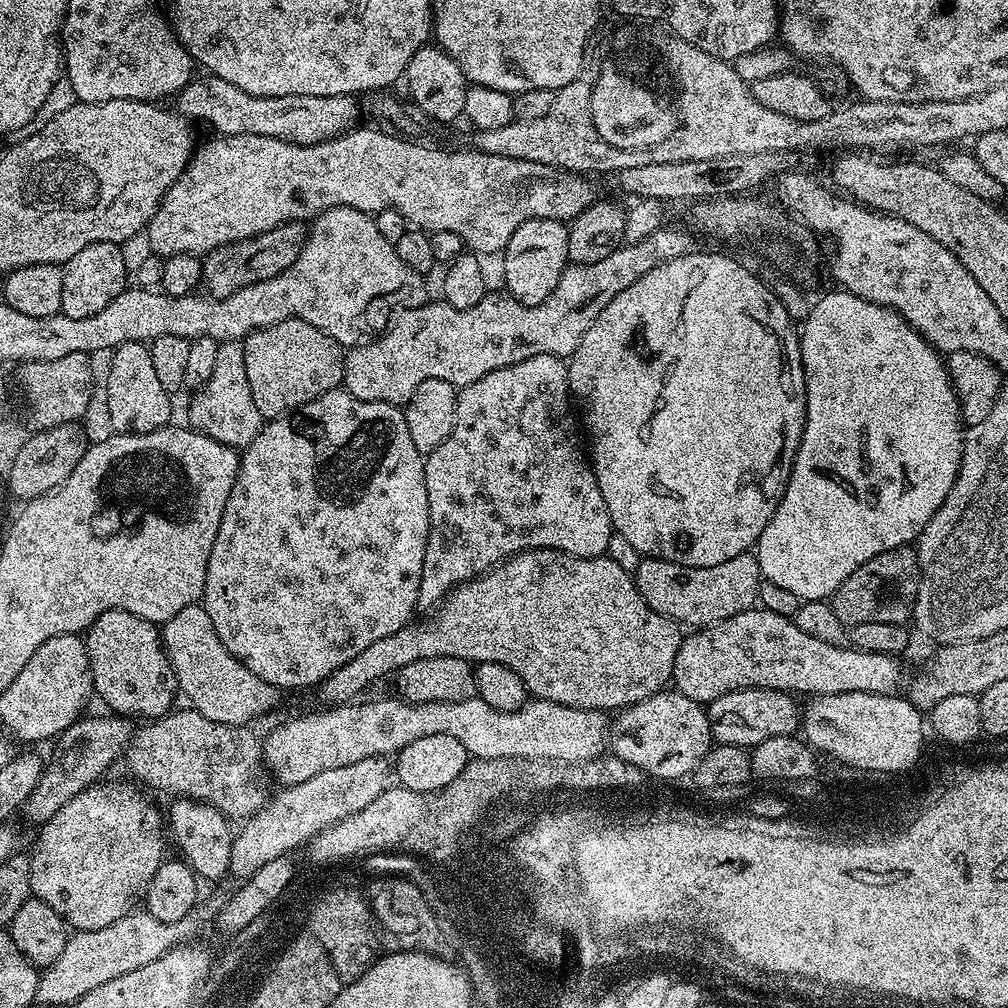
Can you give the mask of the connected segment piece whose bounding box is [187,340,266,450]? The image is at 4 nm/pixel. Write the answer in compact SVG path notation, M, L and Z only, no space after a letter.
M238 340L223 341L218 350L218 363L210 374L210 382L195 389L192 401L188 404L187 423L197 432L214 438L214 442L222 442L226 446L243 450L258 438L266 421L258 414L258 406L254 406L254 394L250 390L250 378L246 378L246 354L244 346Z

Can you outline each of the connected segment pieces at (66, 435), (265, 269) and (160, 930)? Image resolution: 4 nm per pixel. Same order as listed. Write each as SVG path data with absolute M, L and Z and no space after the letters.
M79 423L59 424L53 428L41 428L33 431L32 437L21 443L14 466L10 466L6 475L7 491L13 496L21 496L21 501L27 502L52 492L82 462L82 454L86 454L90 437L80 429Z
M291 220L274 230L266 230L254 238L236 240L221 248L215 248L203 257L204 279L208 284L207 291L213 297L229 296L246 286L254 286L254 282L266 282L266 278L274 278L282 274L298 258L306 239L306 228L301 221Z
M212 896L205 904L204 901L197 903L190 914L186 914L186 918L173 924L158 922L158 918L146 910L133 910L118 918L118 922L110 922L110 926L104 926L100 930L73 933L62 950L61 957L41 971L36 991L37 1003L40 1006L75 1005L90 990L102 986L104 982L149 965L177 944L197 939L203 924L208 924L211 920L213 923L219 917L221 903L221 897Z

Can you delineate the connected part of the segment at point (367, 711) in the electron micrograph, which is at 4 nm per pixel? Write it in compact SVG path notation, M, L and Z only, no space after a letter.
M479 698L421 704L395 699L328 706L323 709L325 712L296 716L278 725L268 740L266 736L267 771L273 777L276 775L284 786L306 782L306 778L314 778L322 770L338 770L338 766L350 766L350 762L362 762L366 758L391 757L410 746L410 742L429 734L450 734L450 738L458 738L469 757L478 759L561 756L594 759L605 751L610 736L610 720L604 712L587 712L549 700L532 698L518 710L503 712Z

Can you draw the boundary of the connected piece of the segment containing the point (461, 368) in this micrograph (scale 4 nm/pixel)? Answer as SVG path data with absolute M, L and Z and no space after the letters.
M663 226L644 241L622 244L599 262L572 264L565 268L558 286L552 291L550 298L546 298L546 302L541 304L525 306L503 291L500 293L492 290L482 298L482 302L478 302L478 306L470 306L470 310L454 310L454 306L443 302L429 302L417 308L403 309L385 336L361 342L345 355L343 387L354 394L354 398L403 406L408 403L410 394L414 394L414 390L418 390L418 386L426 382L426 378L442 378L442 382L450 382L461 389L470 382L478 382L478 378L486 378L490 370L502 370L502 366L534 358L534 354L554 354L570 358L574 350L578 350L582 334L590 330L590 322L594 322L594 318L598 318L598 314L602 314L602 310L606 310L606 306L610 306L611 300L618 298L618 294L622 294L626 286L638 282L642 274L650 274L654 266L662 266L662 262L682 258L687 252L693 251L693 248L690 233L683 232L680 228Z

